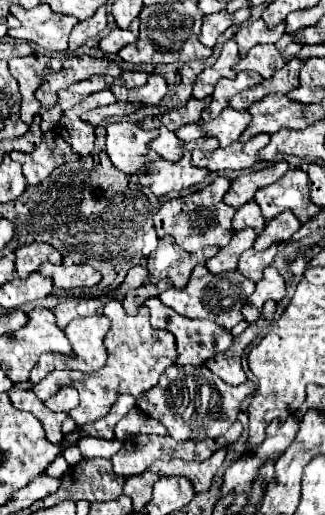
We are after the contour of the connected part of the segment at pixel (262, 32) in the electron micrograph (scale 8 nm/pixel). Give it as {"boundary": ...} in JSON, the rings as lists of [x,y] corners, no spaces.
{"boundary":[[[261,18],[249,26],[239,28],[235,34],[235,42],[239,44],[239,56],[243,58],[243,54],[247,54],[247,50],[251,50],[257,44],[275,44],[281,38],[279,32],[279,28],[269,30]]]}

